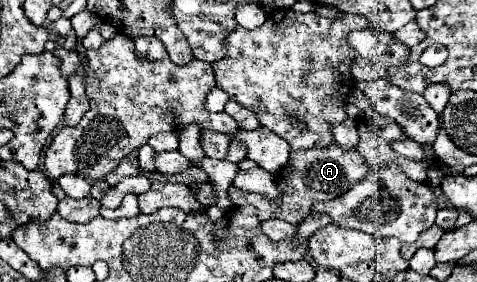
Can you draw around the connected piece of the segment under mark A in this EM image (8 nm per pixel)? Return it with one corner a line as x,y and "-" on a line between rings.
332,143
332,147
324,147
324,149
296,151
296,153
292,151
292,159
288,161
288,167
284,167
284,171
276,173
276,183
282,193
282,207
272,207
272,203
268,203
268,199
264,199
262,195
246,193
236,187
230,187
230,201
236,207
246,207
246,205
256,207
260,221
278,217
278,219
284,219
286,223
298,225
308,215
308,209
314,203
328,201
328,199
342,195
344,191
354,187
366,175
368,175
368,167
366,167
364,159
360,159
358,151
340,151
340,147
334,147
334,143

